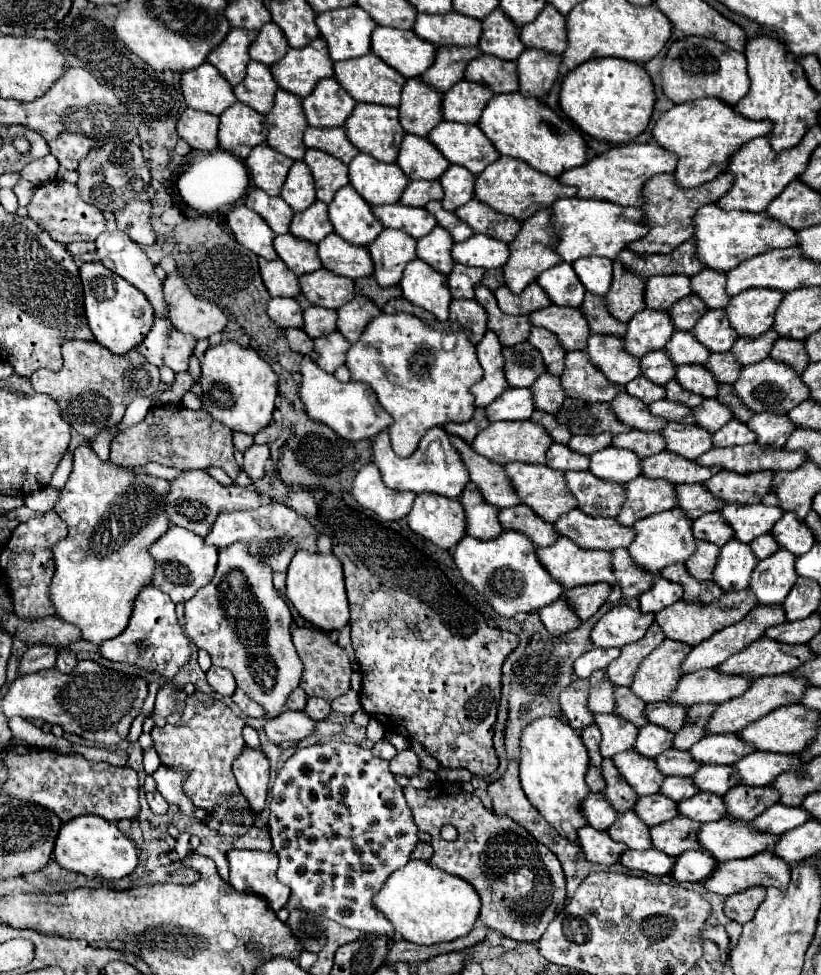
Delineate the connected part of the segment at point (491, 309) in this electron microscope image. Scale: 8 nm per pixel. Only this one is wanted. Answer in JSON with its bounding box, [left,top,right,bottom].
[474,284,532,346]

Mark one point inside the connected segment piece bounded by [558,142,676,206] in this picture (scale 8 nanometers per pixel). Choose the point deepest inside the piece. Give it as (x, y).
(617, 176)

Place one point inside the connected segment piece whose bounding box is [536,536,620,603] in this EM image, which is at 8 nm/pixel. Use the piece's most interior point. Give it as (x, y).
(571, 566)

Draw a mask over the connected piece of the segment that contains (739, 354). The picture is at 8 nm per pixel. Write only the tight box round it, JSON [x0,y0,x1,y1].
[730,330,776,366]

